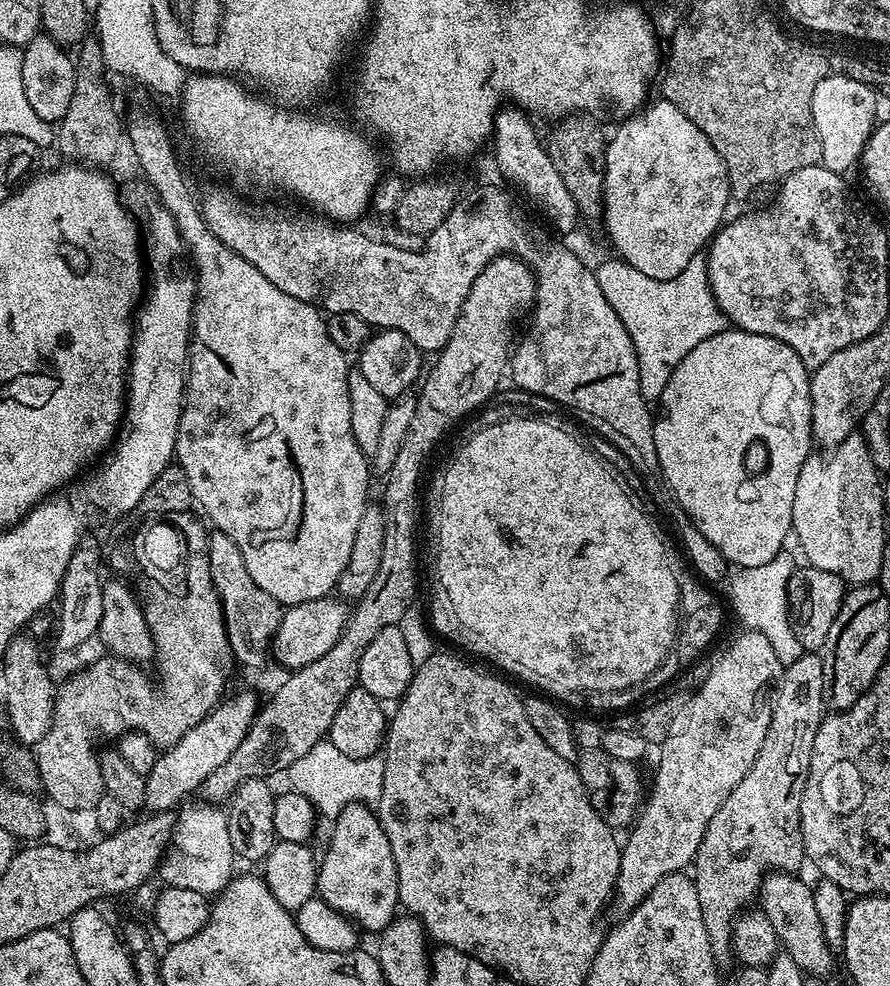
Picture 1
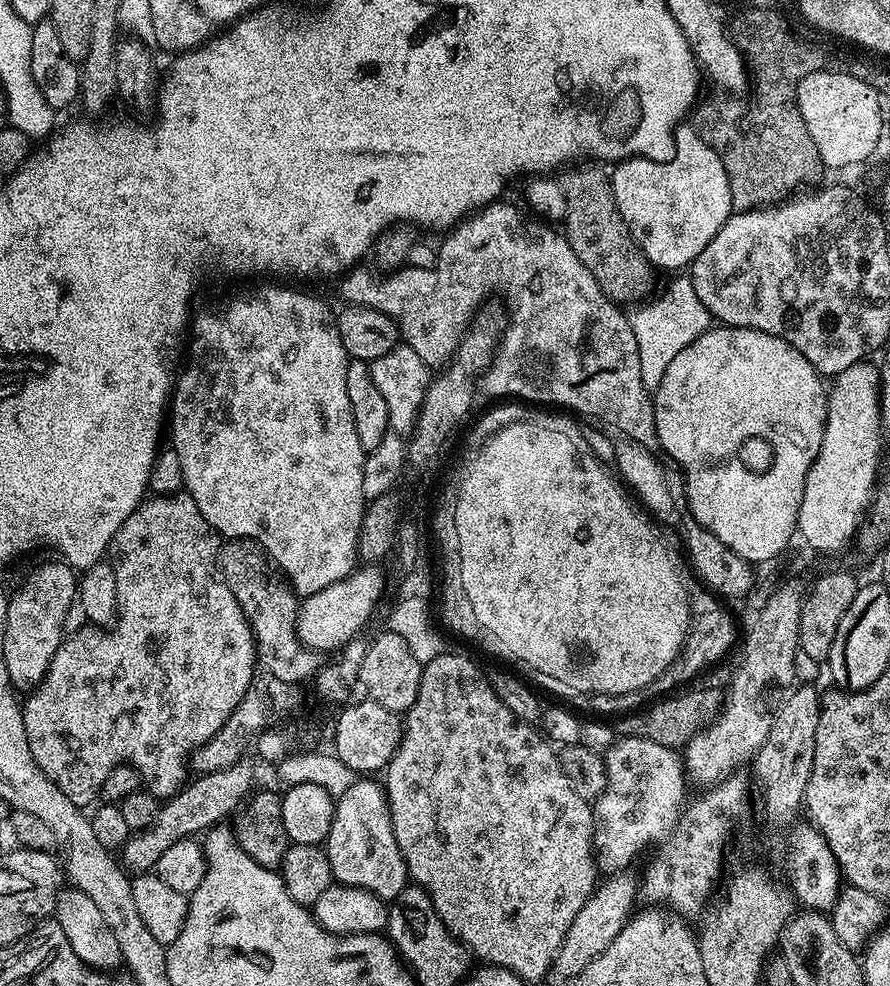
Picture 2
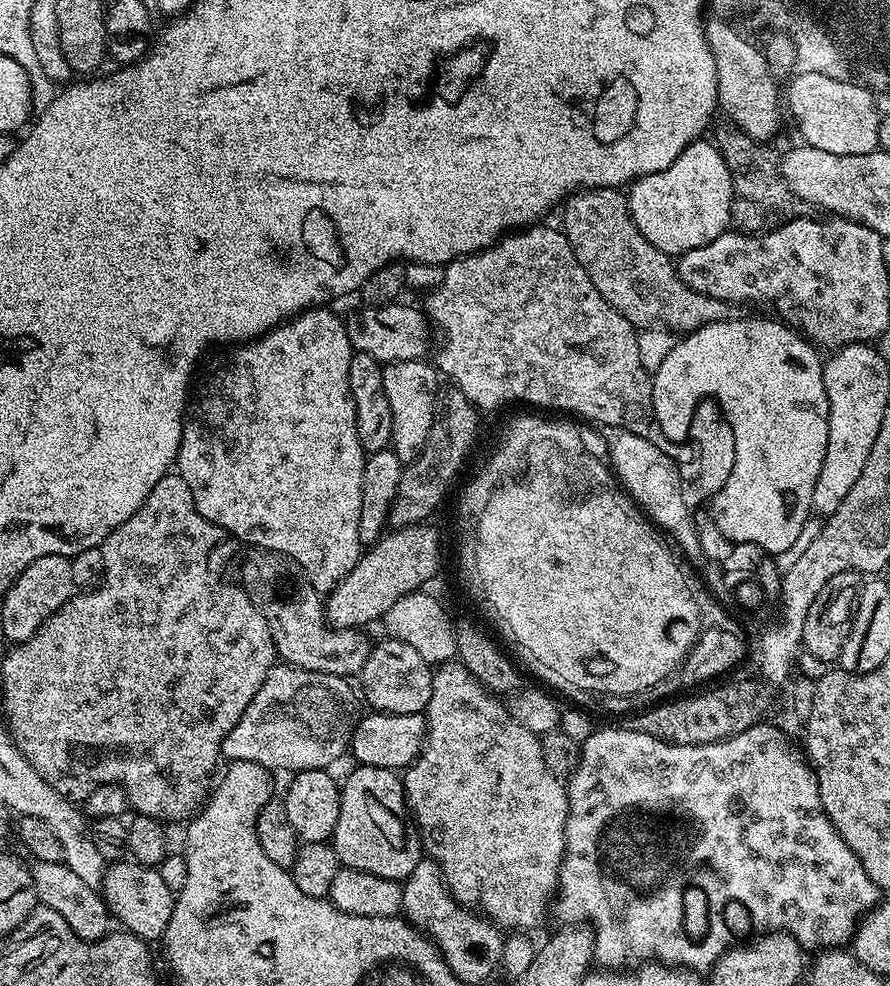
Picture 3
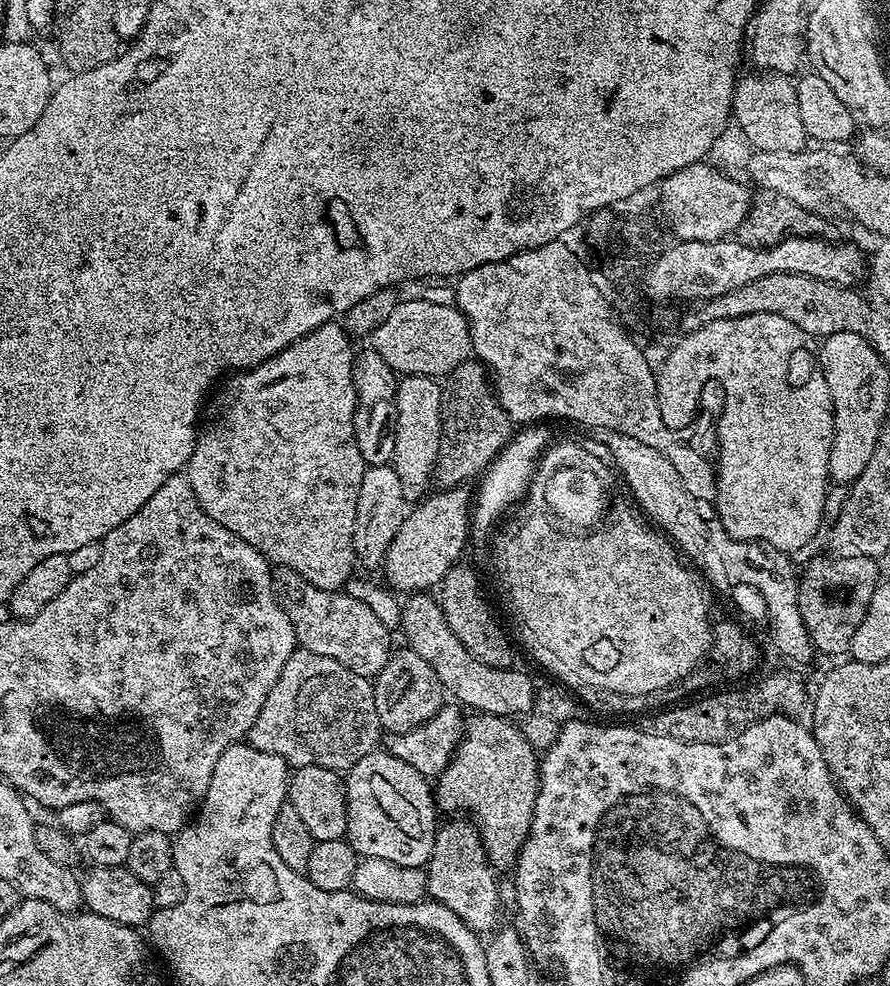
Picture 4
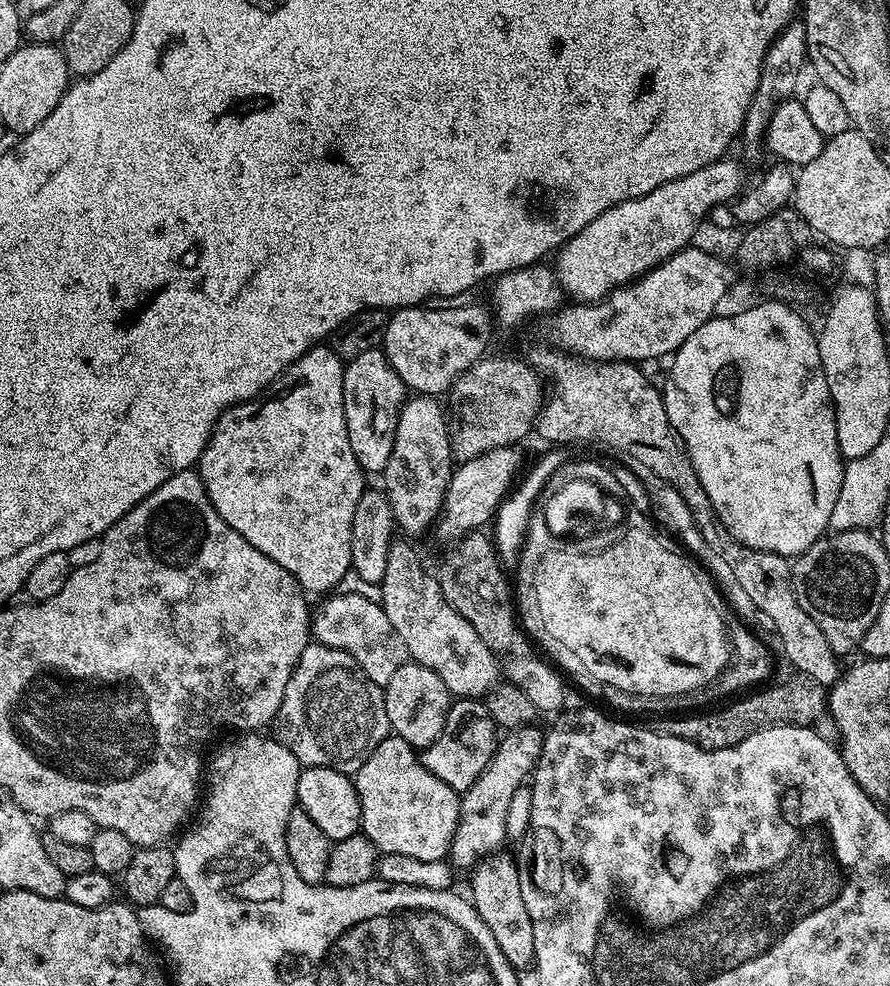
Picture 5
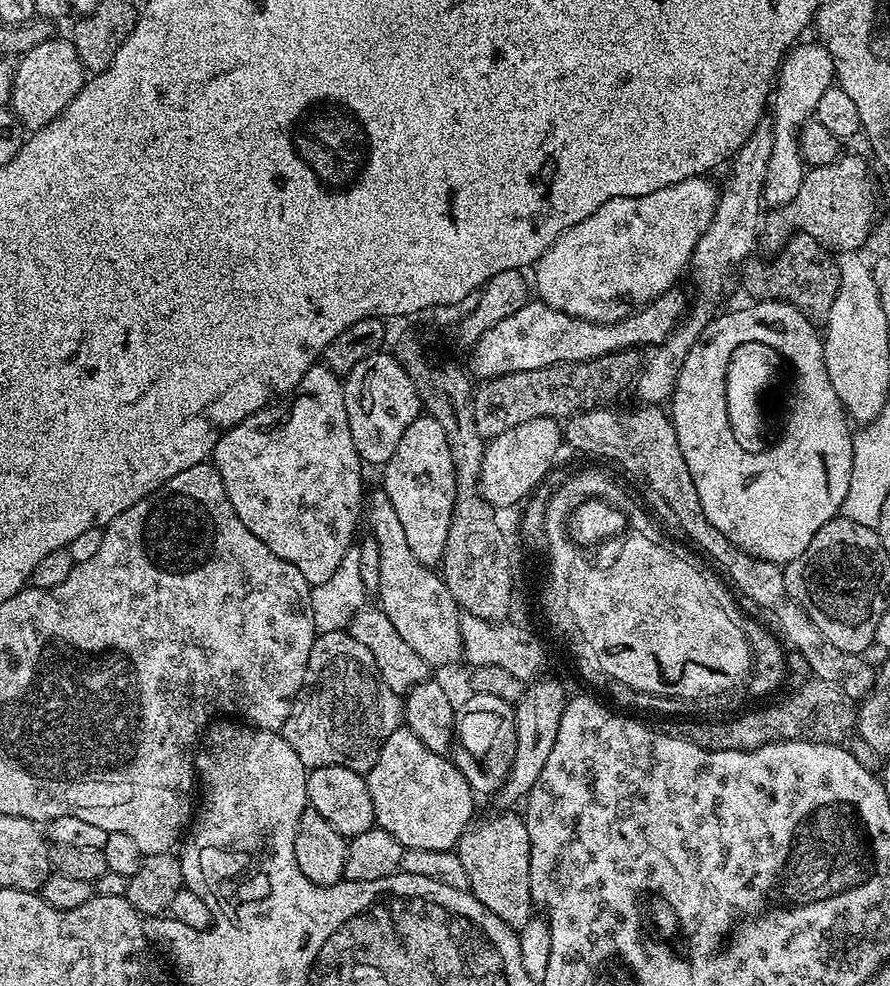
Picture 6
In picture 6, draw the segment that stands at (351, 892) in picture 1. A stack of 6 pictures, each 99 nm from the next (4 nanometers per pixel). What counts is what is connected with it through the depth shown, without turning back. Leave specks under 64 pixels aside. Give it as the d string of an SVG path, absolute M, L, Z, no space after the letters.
M401 726L386 738L382 750L378 754L378 762L366 773L370 802L374 802L375 827L389 832L404 849L446 850L453 851L460 841L460 835L467 832L473 823L472 788L468 780L451 764L448 756L434 754L429 750L422 738L414 734L407 726Z

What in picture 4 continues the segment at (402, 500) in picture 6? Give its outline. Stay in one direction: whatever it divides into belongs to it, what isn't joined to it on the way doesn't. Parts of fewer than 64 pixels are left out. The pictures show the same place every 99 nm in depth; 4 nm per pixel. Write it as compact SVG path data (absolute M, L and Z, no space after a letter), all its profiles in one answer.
M400 376L396 386L396 429L390 466L398 474L402 494L408 502L419 501L429 491L428 483L431 485L434 480L442 430L441 391L441 385L426 376Z

